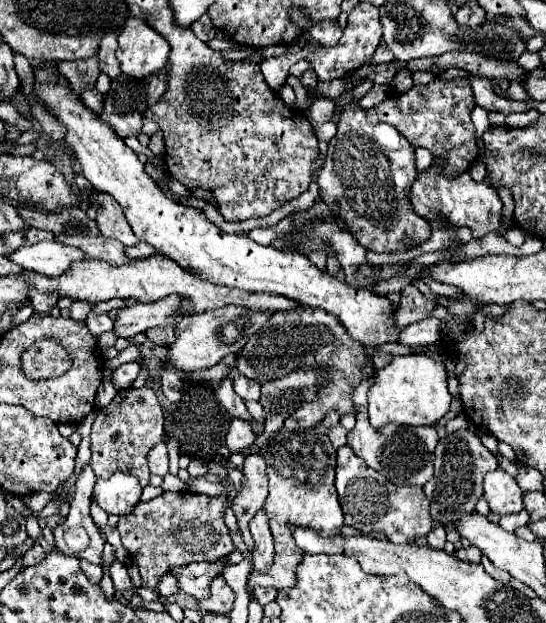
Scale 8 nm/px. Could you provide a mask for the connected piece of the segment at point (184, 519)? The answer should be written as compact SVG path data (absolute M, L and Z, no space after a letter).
M230 490L218 496L194 492L162 492L150 502L140 502L128 516L120 516L118 532L124 548L140 570L142 586L156 590L160 578L178 566L202 560L220 560L236 550L224 524L226 500Z

